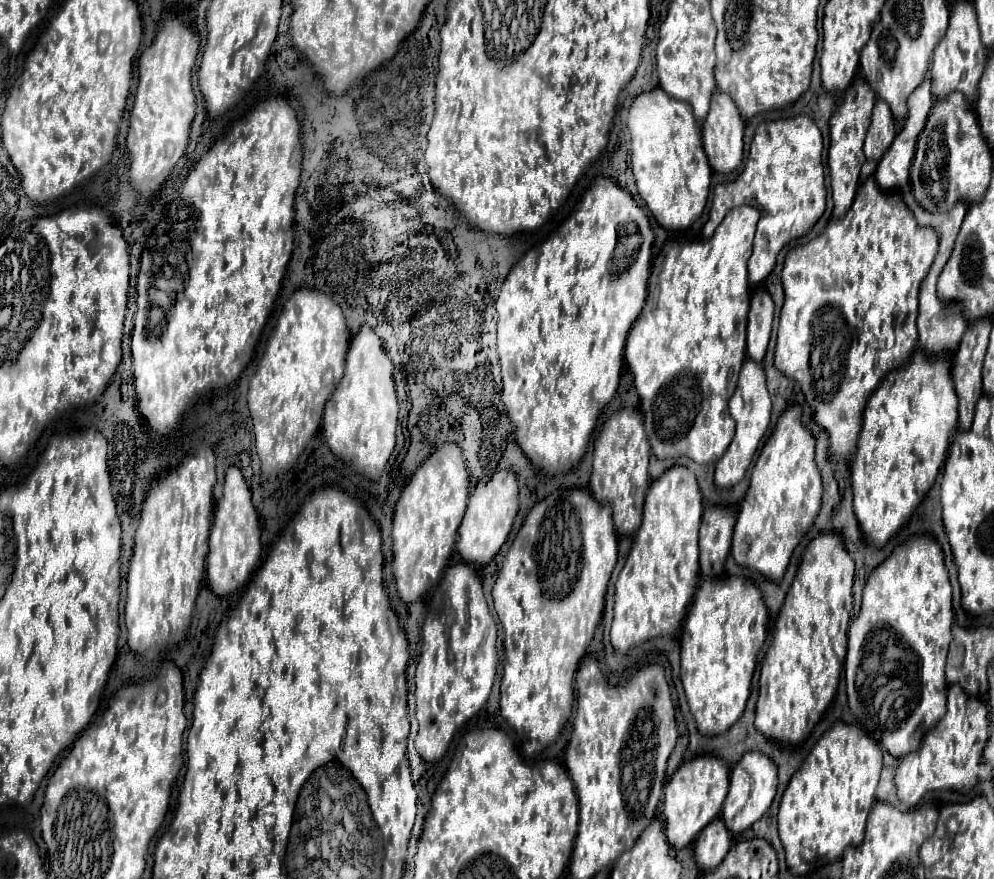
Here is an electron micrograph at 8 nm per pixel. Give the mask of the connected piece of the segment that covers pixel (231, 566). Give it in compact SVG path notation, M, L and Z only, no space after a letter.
M229 466L223 482L223 496L215 506L213 526L209 532L207 580L217 596L233 594L243 588L261 560L261 530L259 518L251 504L251 490L237 466Z

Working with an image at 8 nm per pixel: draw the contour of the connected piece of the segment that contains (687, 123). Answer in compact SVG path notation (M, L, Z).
M655 88L633 100L627 128L631 134L631 168L639 196L663 228L689 228L705 208L711 180L711 166L703 152L701 128L693 118L693 110L689 110L687 102L679 104L661 88Z

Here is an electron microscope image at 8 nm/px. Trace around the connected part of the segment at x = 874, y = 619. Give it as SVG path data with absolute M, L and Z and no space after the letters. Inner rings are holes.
M929 534L911 536L907 542L897 546L867 578L859 616L849 626L849 646L845 660L847 698L851 712L859 724L895 758L917 750L923 734L945 714L945 658L951 642L951 626L951 584L941 546Z

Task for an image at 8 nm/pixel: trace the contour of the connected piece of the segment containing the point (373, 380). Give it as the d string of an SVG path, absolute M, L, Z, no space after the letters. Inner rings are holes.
M361 326L349 340L345 356L345 374L329 396L323 412L323 434L333 454L351 462L351 466L379 480L393 448L397 432L397 394L393 384L393 364L387 358L379 336L369 326Z

